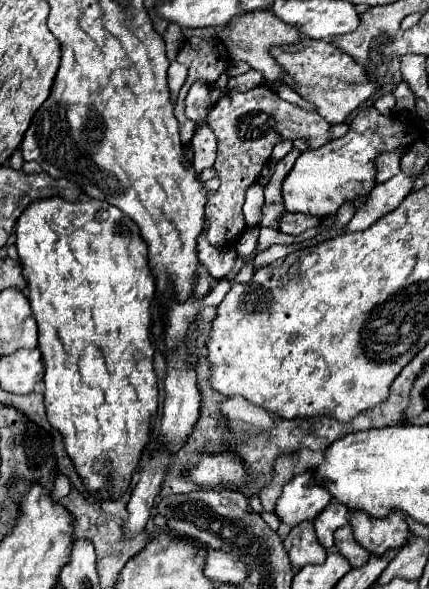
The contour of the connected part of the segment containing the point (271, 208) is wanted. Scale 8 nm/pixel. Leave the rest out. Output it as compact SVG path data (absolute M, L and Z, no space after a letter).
M265 204L263 206L263 220L261 226L269 226L269 228L277 228L277 222L281 220L281 214L285 214L285 206L283 204Z

